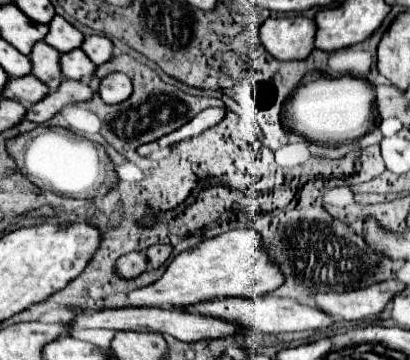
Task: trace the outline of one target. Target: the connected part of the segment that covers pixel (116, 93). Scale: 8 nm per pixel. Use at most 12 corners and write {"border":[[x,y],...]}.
{"border":[[112,73],[100,83],[104,103],[120,103],[132,95],[132,81]]}

